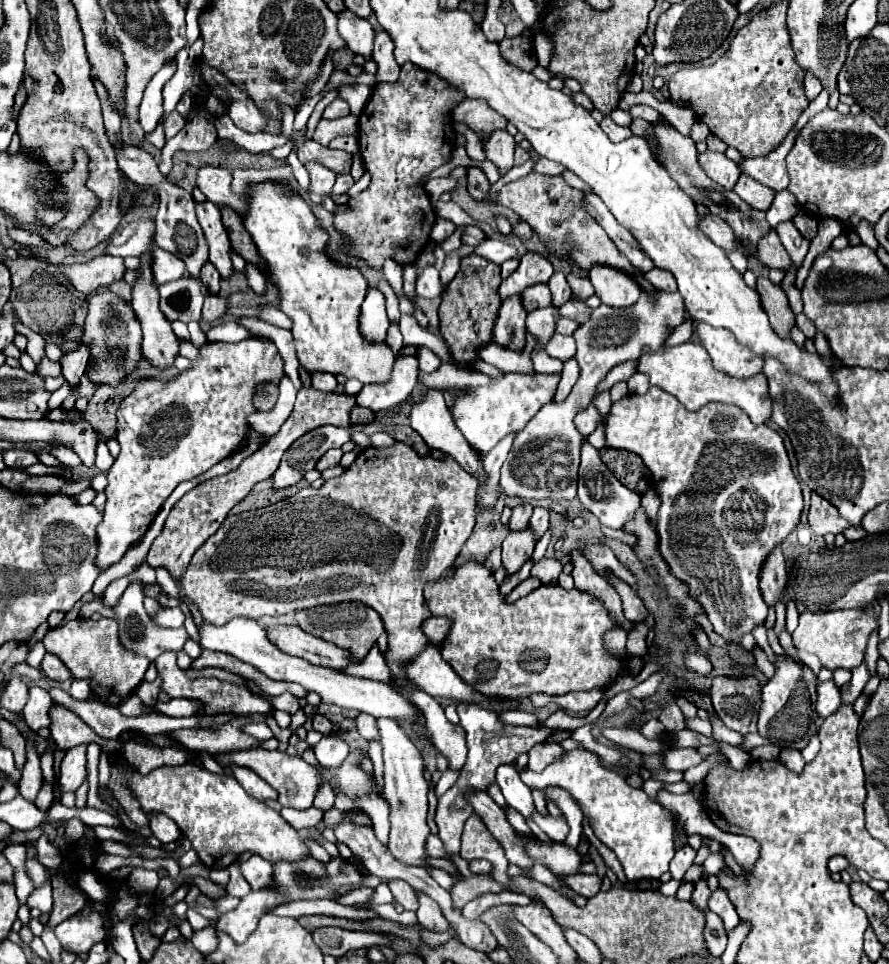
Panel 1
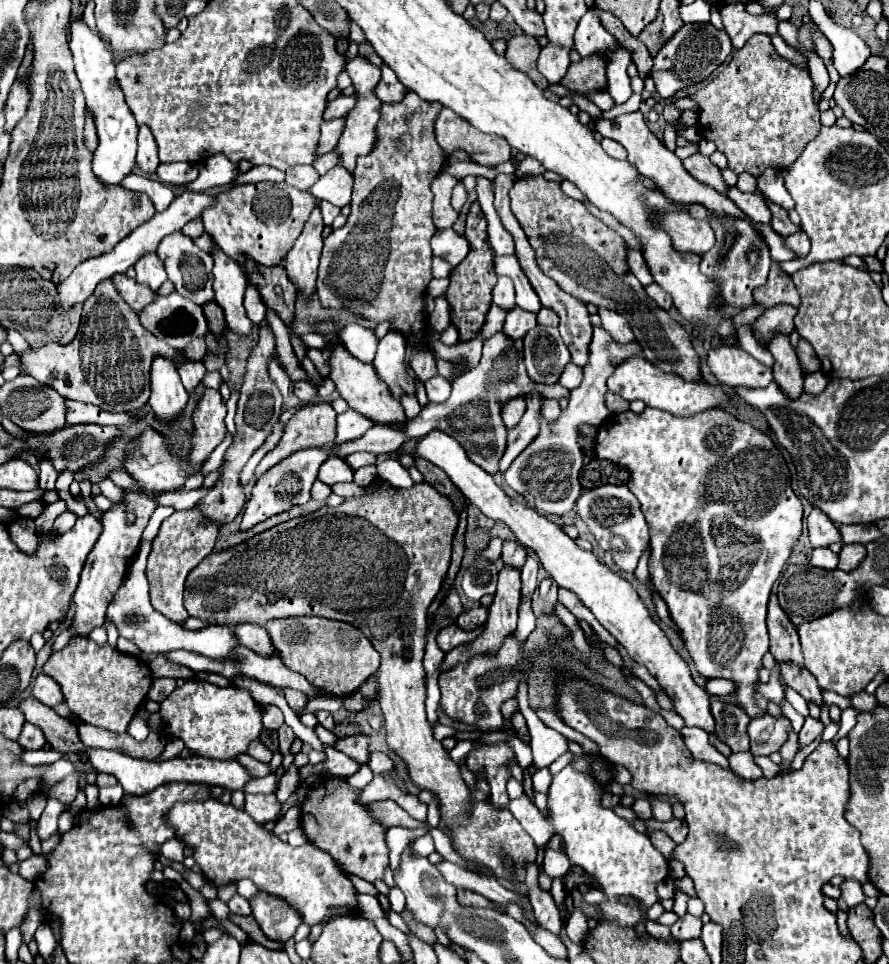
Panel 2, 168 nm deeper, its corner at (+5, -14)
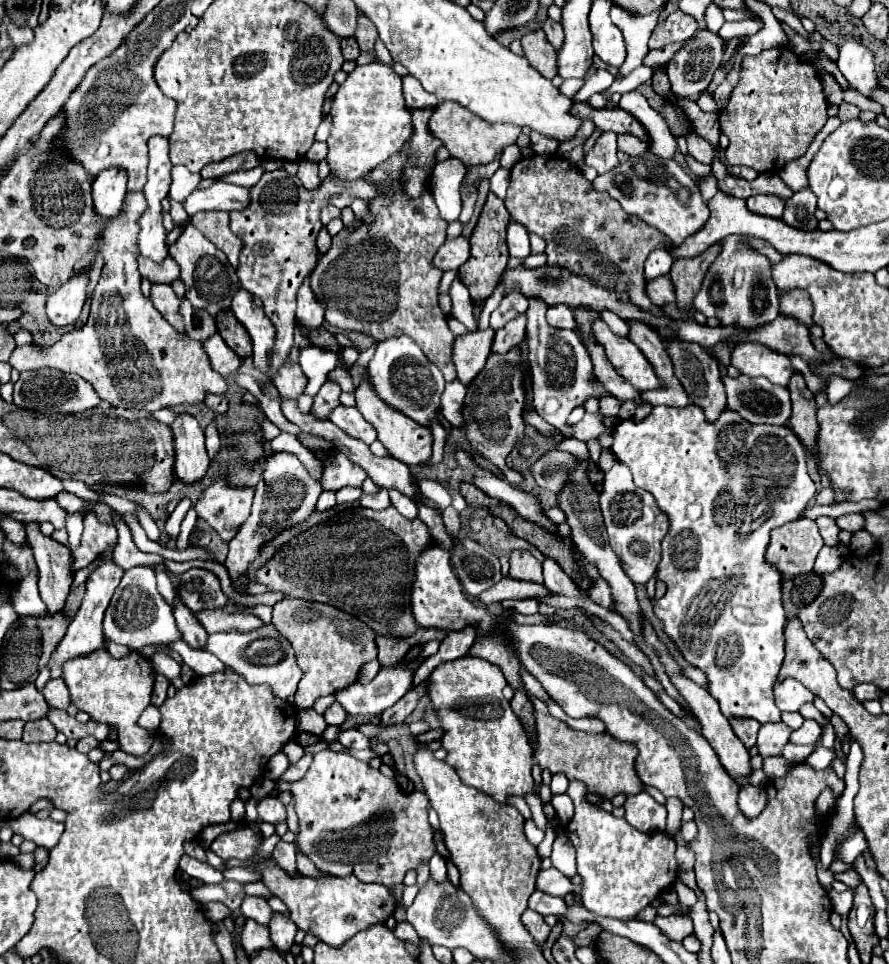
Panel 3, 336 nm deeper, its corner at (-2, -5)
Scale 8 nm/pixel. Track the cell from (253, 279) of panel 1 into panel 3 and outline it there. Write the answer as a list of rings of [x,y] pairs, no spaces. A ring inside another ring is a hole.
[[[338,365],[338,367],[330,373],[330,379],[336,381],[336,383],[342,387],[342,391],[346,391],[346,393],[354,393],[354,391],[356,391],[356,385],[354,385],[354,381],[352,381],[352,377],[350,377],[350,373],[348,373],[346,367],[340,367],[340,365]]]

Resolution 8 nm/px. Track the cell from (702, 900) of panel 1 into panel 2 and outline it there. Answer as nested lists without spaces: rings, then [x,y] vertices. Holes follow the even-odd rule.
[[[685,914],[679,918],[679,922],[675,922],[671,926],[671,936],[681,936],[681,940],[691,940],[691,938],[699,938],[701,936],[701,928],[703,928],[703,922],[701,918],[693,916],[693,914]]]

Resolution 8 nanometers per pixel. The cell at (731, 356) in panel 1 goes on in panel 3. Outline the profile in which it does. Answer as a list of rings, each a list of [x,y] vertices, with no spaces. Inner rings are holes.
[[[744,341],[734,349],[732,365],[748,377],[766,377],[778,385],[788,385],[796,371],[786,355],[752,341]]]

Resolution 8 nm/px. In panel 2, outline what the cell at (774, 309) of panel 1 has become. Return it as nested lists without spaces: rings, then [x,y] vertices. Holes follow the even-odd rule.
[[[777,334],[773,336],[773,340],[769,340],[769,352],[775,358],[773,364],[773,378],[777,380],[779,388],[787,394],[787,396],[801,396],[803,392],[803,372],[797,360],[797,354],[789,342],[789,336],[785,334]]]

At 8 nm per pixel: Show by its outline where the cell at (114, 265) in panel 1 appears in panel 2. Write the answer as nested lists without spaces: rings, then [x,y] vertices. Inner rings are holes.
[[[113,274],[111,280],[113,280],[113,286],[117,288],[119,296],[121,296],[135,312],[143,310],[143,308],[153,300],[153,296],[155,296],[155,292],[151,292],[147,286],[137,284],[135,280],[127,278],[125,274]]]

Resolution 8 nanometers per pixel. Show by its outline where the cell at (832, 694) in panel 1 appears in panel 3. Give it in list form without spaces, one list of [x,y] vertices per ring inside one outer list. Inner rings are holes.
[[[804,721],[804,725],[790,735],[790,743],[810,745],[810,743],[818,741],[818,737],[820,737],[820,725],[816,721]]]

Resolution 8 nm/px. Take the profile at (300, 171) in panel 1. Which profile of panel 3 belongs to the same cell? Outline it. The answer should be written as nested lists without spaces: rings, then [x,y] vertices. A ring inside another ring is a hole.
[[[354,199],[352,203],[352,211],[354,211],[354,217],[358,221],[364,221],[364,223],[372,223],[372,211],[368,207],[368,203],[360,201],[360,199]]]

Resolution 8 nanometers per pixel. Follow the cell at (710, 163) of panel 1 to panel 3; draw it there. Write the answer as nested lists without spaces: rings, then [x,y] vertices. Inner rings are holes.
[[[688,131],[688,133],[686,133],[686,143],[688,143],[688,153],[690,153],[696,161],[706,163],[706,165],[712,163],[712,159],[714,159],[714,149],[712,149],[712,145],[710,145],[708,141],[704,141],[704,139],[698,137],[696,133]]]

